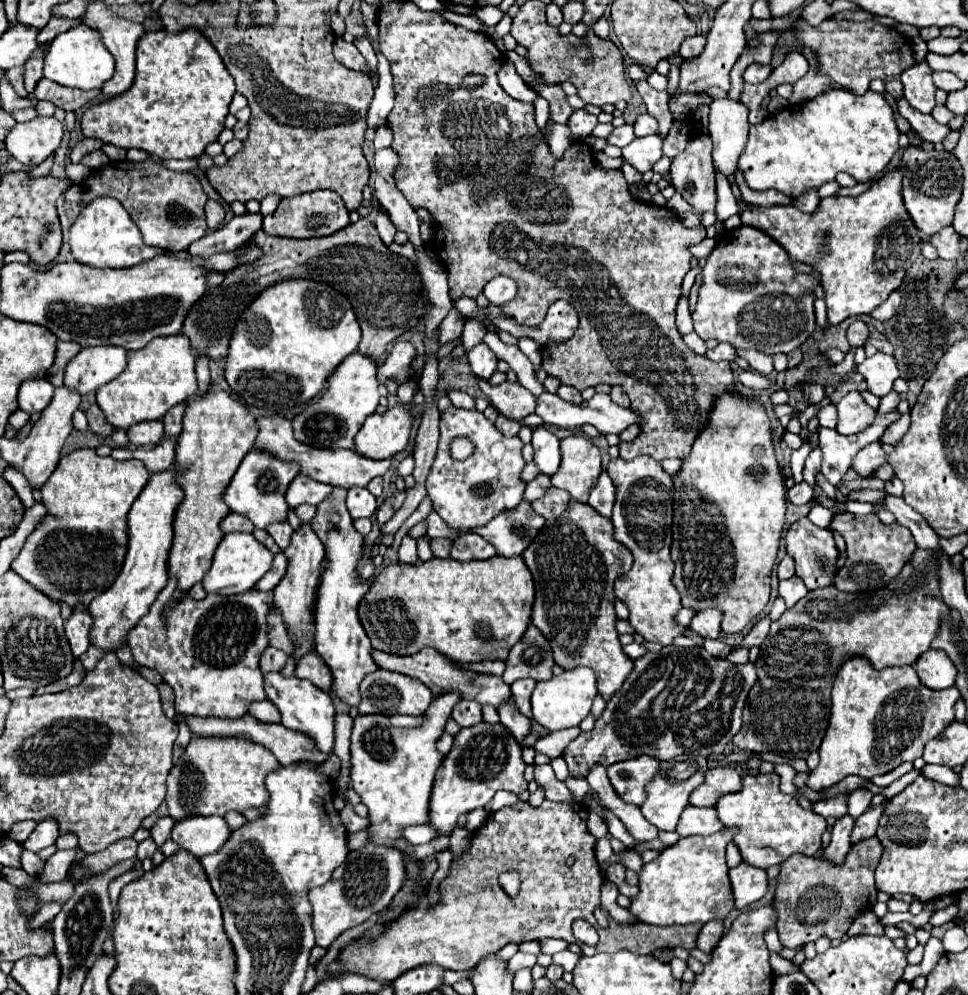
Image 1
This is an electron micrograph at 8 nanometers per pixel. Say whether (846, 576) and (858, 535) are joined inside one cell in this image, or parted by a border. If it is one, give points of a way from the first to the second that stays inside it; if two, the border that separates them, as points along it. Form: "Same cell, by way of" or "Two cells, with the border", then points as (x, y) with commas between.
Same cell, by way of (851, 553)

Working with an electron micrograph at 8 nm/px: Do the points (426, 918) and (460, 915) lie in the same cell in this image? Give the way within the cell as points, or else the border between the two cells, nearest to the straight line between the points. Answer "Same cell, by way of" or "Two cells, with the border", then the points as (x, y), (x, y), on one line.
Same cell, by way of (442, 922)

